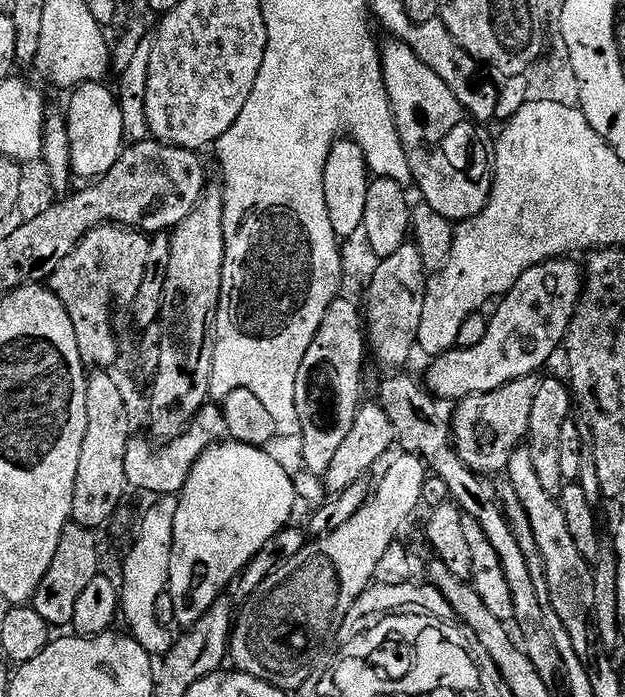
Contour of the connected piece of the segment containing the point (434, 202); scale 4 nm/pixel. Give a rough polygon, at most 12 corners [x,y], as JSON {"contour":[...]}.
{"contour":[[402,40],[380,49],[423,203],[459,222],[492,193],[490,148]]}

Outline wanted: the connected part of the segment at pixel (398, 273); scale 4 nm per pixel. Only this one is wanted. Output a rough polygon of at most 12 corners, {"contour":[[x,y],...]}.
{"contour":[[415,243],[366,284],[366,340],[388,370],[415,353],[428,290]]}

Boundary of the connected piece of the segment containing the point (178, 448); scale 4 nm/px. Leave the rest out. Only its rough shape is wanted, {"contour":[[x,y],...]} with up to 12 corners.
{"contour":[[205,404],[181,436],[133,435],[133,489],[176,496],[202,454],[229,439],[223,407]]}

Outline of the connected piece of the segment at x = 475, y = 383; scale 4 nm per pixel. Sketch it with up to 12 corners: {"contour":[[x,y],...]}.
{"contour":[[526,270],[478,346],[431,361],[441,401],[493,392],[565,343],[585,277]]}

